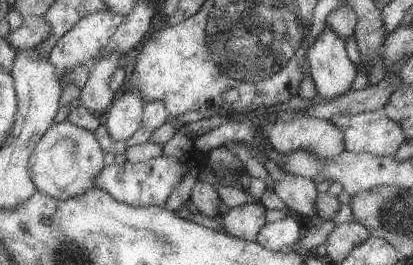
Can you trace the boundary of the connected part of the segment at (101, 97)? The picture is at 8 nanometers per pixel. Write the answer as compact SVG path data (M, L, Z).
M111 52L101 56L91 67L86 83L80 89L82 106L92 114L104 116L116 93L109 89L111 74L117 69L117 63L123 56L119 52Z

